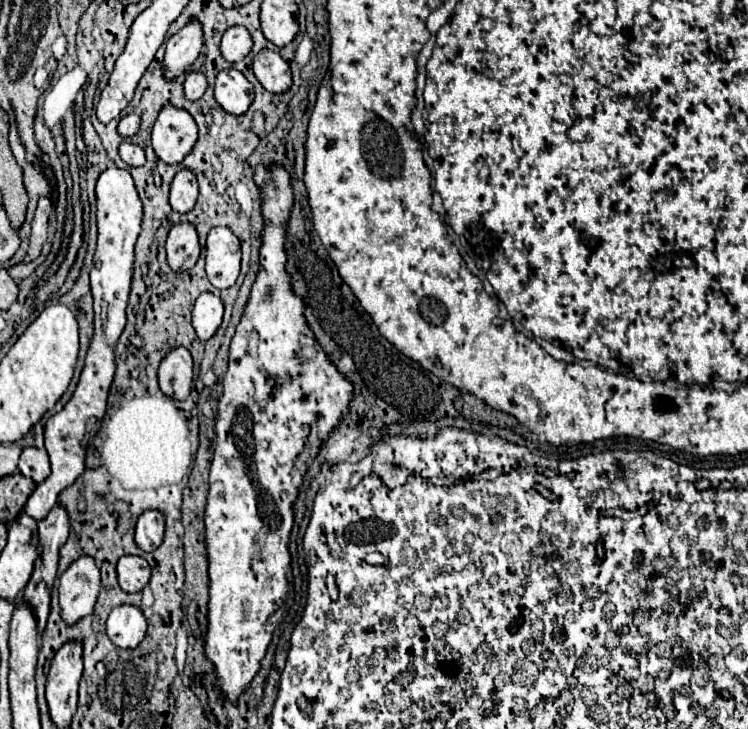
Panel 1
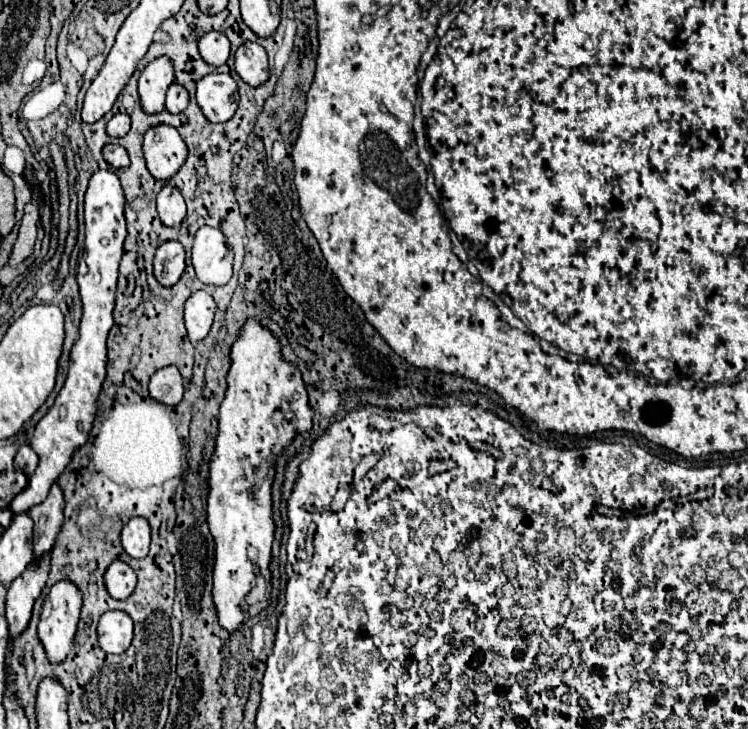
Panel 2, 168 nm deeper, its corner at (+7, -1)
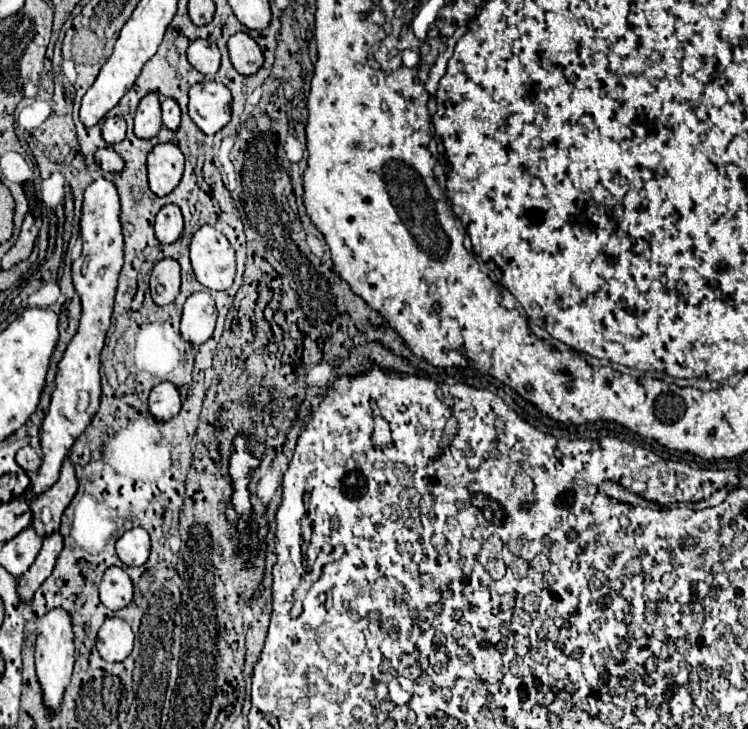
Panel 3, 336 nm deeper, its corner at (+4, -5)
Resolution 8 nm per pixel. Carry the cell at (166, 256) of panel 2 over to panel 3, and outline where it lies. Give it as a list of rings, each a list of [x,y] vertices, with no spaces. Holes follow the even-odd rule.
[[[172,258],[160,260],[150,278],[150,294],[158,306],[172,304],[172,300],[180,292],[180,266]]]

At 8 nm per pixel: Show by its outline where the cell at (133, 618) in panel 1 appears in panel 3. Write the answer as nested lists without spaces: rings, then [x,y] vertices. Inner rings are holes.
[[[108,618],[98,630],[96,648],[106,662],[122,662],[132,652],[134,634],[120,618]]]

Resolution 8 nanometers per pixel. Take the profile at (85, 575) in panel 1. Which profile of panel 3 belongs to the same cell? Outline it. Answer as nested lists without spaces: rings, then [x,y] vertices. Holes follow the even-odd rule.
[[[62,608],[50,610],[40,620],[40,634],[36,640],[36,678],[42,688],[44,706],[50,710],[58,710],[62,704],[62,694],[66,686],[70,684],[72,666],[74,666],[74,642],[72,642],[72,626],[70,626],[70,614]]]

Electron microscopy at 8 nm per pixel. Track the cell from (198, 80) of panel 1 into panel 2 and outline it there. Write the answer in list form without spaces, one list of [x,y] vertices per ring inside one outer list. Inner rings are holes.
[[[171,84],[169,90],[167,90],[167,102],[165,102],[165,108],[173,114],[179,114],[187,108],[189,104],[189,92],[185,92],[185,88],[181,88],[181,84]]]

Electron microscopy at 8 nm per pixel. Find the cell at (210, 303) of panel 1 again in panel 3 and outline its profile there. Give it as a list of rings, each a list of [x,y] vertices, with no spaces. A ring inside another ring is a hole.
[[[194,292],[184,302],[180,334],[192,344],[206,342],[216,326],[216,306],[208,292]]]

